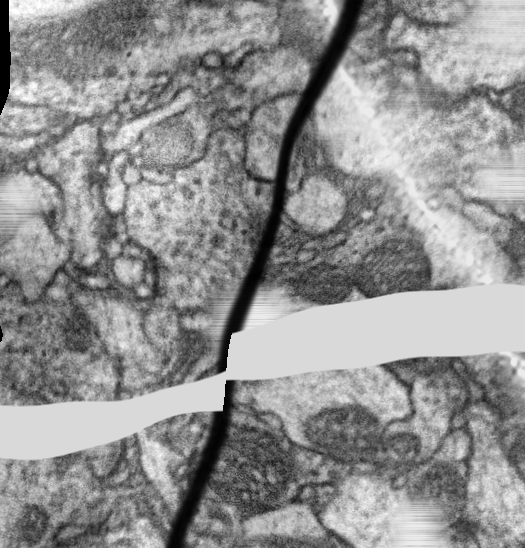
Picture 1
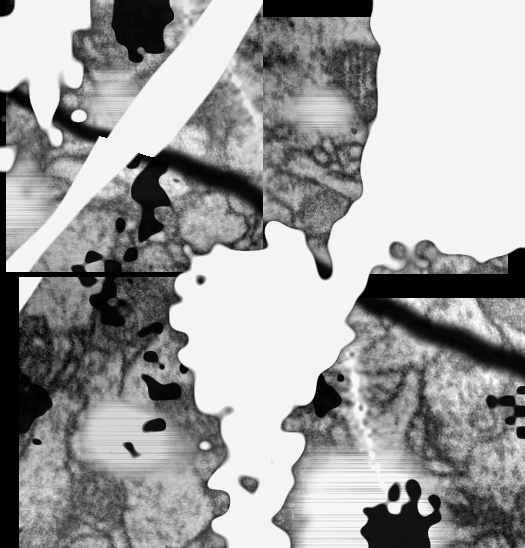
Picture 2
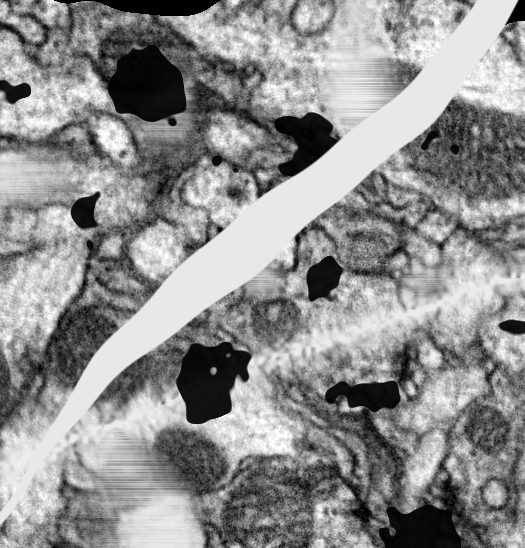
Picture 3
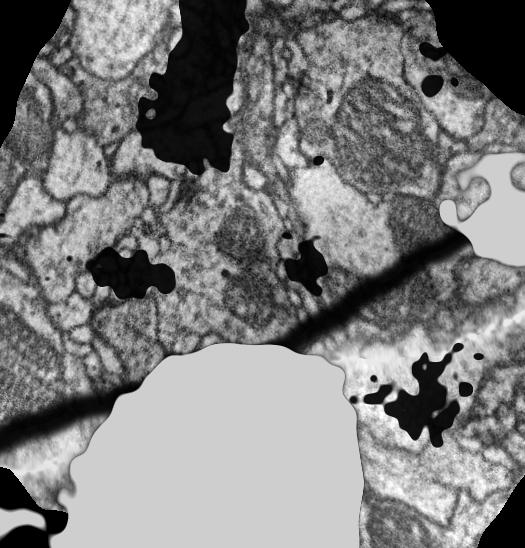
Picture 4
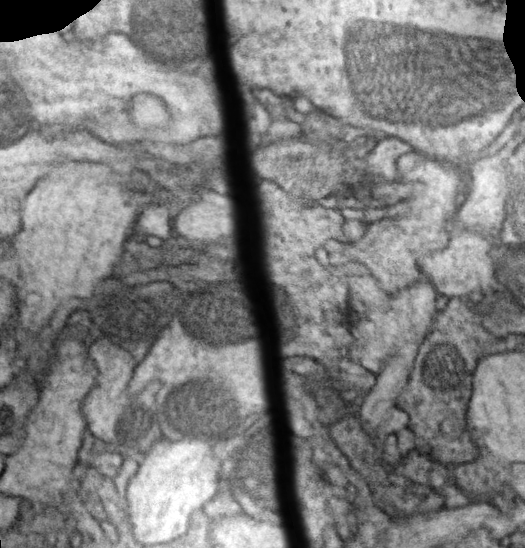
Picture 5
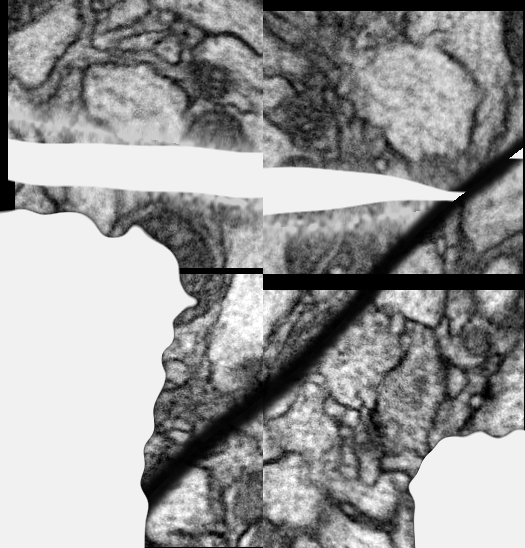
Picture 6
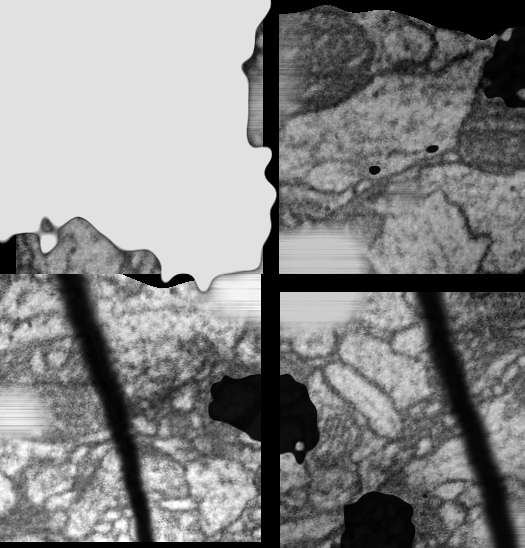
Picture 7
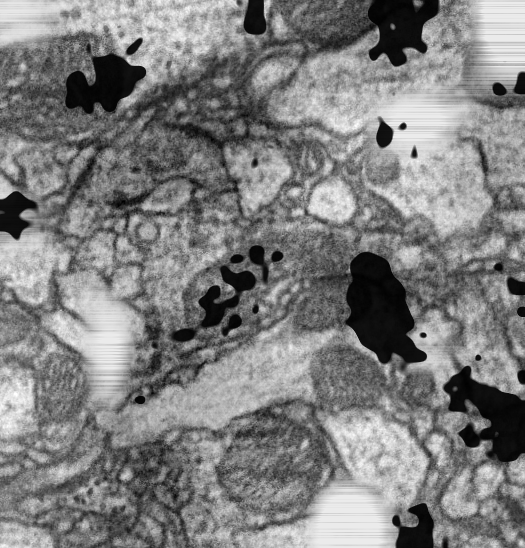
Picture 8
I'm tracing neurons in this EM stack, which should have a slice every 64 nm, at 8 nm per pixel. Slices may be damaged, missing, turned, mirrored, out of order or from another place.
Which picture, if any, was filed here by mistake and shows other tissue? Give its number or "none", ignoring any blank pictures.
none

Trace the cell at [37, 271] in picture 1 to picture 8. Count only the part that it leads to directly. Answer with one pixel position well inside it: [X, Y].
[24, 263]

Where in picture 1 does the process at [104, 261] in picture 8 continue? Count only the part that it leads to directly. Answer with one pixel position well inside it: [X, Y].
[70, 161]

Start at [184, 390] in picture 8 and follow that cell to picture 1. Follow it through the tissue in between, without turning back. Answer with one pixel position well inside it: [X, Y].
[331, 401]

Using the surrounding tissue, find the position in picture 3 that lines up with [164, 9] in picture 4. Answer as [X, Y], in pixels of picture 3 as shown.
[521, 514]

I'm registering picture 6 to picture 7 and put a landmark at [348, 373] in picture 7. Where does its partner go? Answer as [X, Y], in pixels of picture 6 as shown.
[259, 433]

